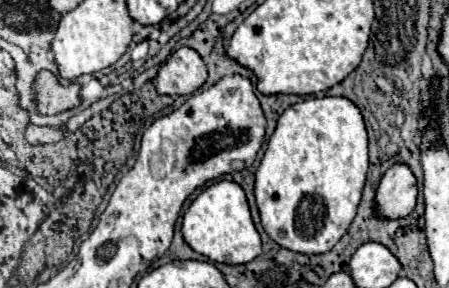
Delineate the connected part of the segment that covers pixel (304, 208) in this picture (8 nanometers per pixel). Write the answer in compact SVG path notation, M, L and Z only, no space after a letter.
M342 96L306 98L286 108L268 140L264 158L256 170L254 194L262 226L282 248L302 254L324 254L346 234L352 224L368 172L368 132L360 108Z

